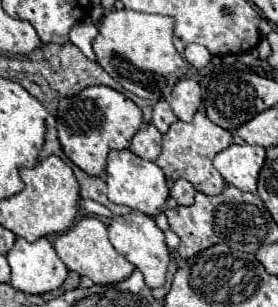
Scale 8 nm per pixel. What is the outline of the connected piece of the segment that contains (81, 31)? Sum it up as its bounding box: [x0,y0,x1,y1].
[70,17,98,61]

